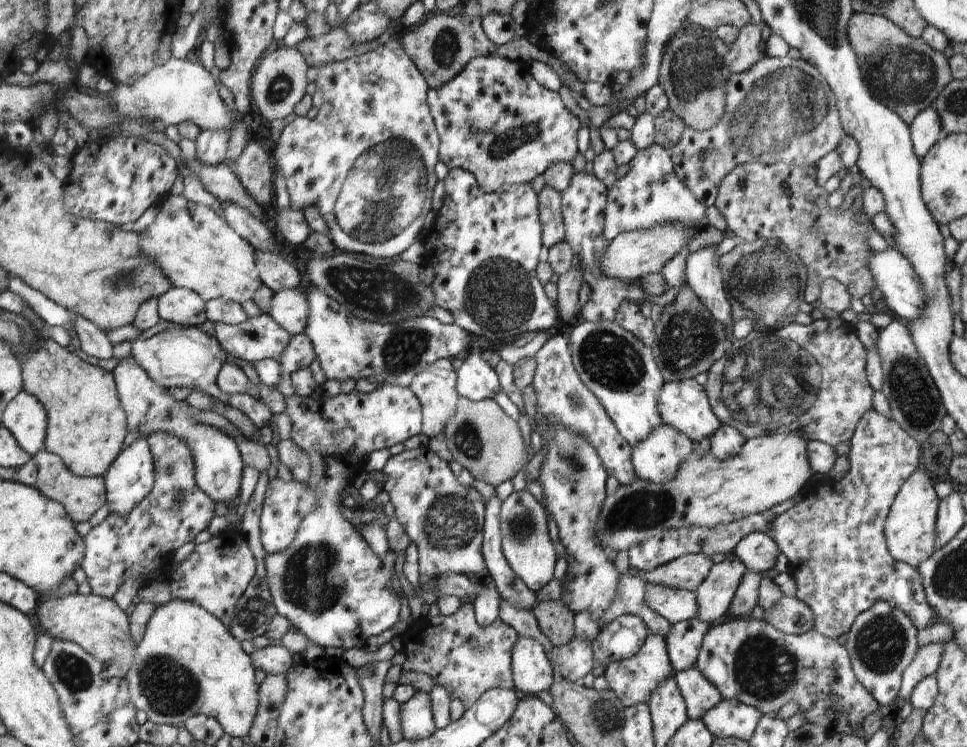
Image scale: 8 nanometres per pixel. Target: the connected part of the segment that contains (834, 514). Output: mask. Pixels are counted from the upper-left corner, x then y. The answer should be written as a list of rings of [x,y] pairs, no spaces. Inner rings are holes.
[[[875,409],[868,410],[868,413],[864,414],[863,418],[860,418],[858,426],[856,426],[855,435],[850,441],[850,452],[848,452],[848,460],[850,461],[850,468],[844,478],[836,480],[834,486],[828,486],[822,484],[820,488],[816,488],[816,494],[813,496],[807,496],[800,502],[794,504],[790,510],[776,516],[772,526],[770,526],[770,532],[767,534],[776,542],[778,549],[786,556],[789,562],[789,572],[792,576],[798,590],[796,591],[796,598],[803,601],[812,610],[814,616],[814,629],[819,634],[826,635],[830,639],[838,639],[838,636],[842,634],[848,634],[851,631],[851,626],[855,623],[856,618],[865,612],[870,606],[873,606],[878,601],[885,601],[891,603],[896,608],[900,608],[904,614],[908,614],[908,618],[912,620],[912,624],[916,626],[916,629],[924,630],[924,628],[930,628],[930,624],[934,624],[938,619],[938,614],[934,612],[934,608],[928,604],[926,600],[926,592],[924,592],[924,582],[922,582],[922,576],[918,572],[917,568],[913,568],[904,562],[896,561],[889,554],[887,550],[887,543],[884,535],[884,524],[888,517],[891,505],[894,503],[900,488],[904,485],[904,482],[908,481],[908,478],[921,467],[921,445],[916,438],[912,438],[910,434],[906,434],[900,426],[891,418],[884,418],[882,414],[878,414]]]

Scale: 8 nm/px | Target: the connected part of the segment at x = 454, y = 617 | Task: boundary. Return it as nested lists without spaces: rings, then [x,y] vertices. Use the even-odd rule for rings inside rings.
[[[465,601],[451,616],[420,616],[408,626],[402,652],[406,662],[402,670],[428,674],[442,686],[451,699],[457,699],[464,708],[471,708],[489,689],[515,689],[511,655],[519,634],[501,619],[483,627],[475,619],[474,604]]]

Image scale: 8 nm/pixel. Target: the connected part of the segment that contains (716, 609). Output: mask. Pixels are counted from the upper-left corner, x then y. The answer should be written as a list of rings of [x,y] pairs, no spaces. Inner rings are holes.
[[[734,554],[727,556],[720,564],[713,564],[710,574],[696,590],[699,606],[697,618],[710,626],[726,617],[745,573],[747,566]]]

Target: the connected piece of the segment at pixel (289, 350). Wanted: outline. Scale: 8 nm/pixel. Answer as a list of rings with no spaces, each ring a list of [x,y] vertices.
[[[300,333],[290,336],[290,342],[278,362],[284,372],[292,373],[310,367],[315,358],[317,356],[312,342],[308,340],[306,334]]]

